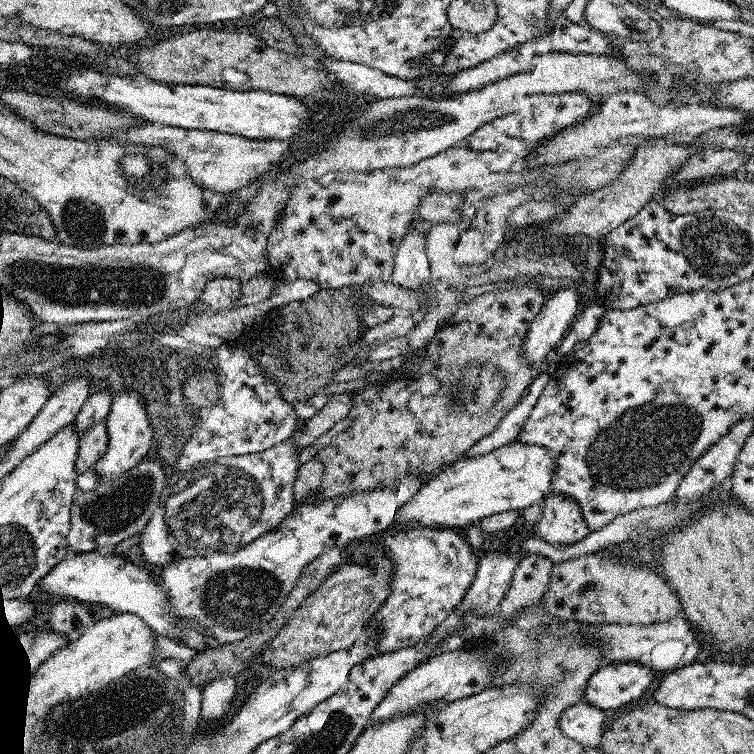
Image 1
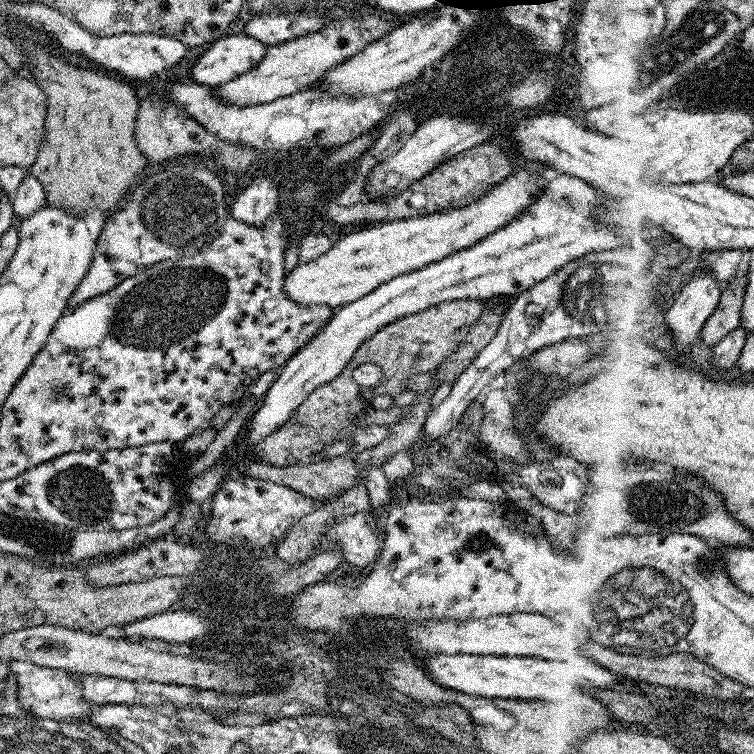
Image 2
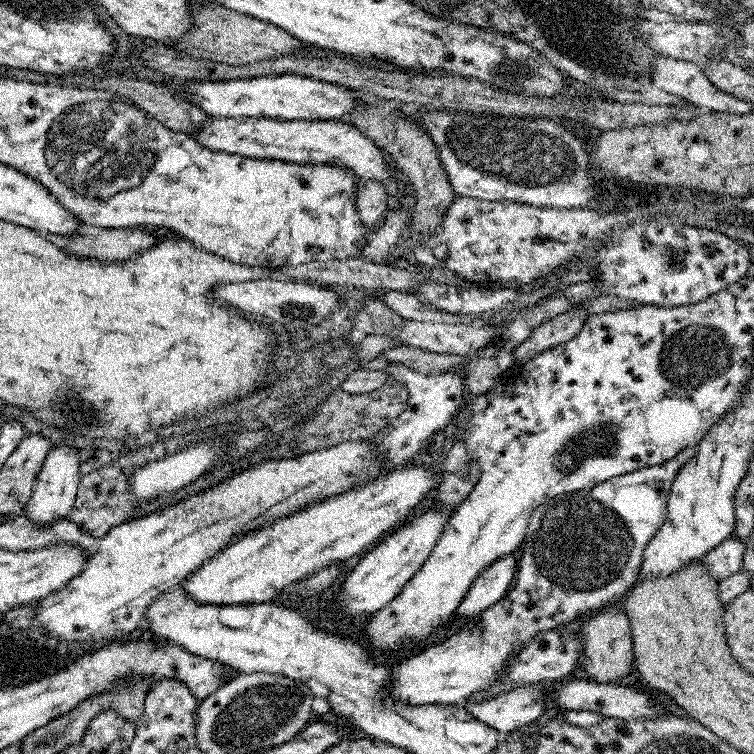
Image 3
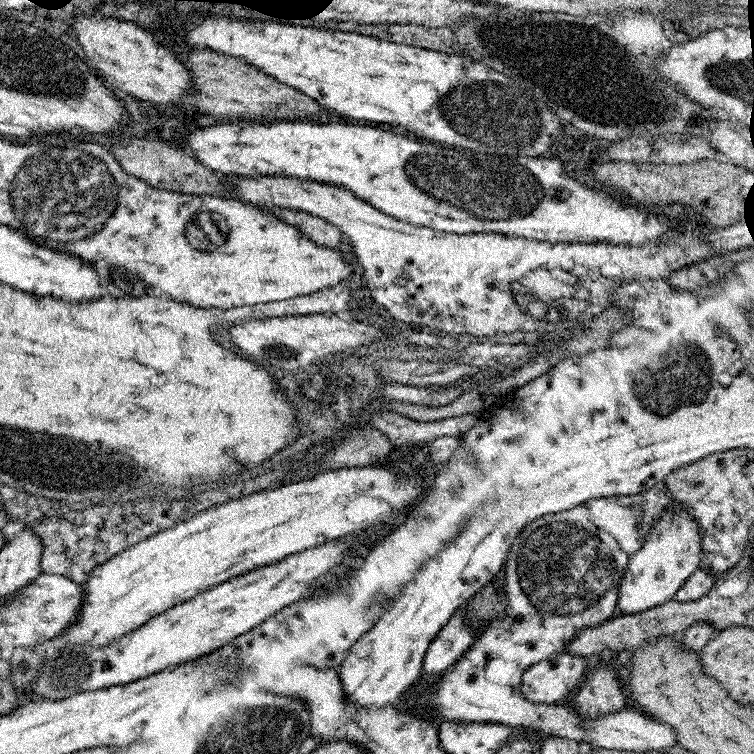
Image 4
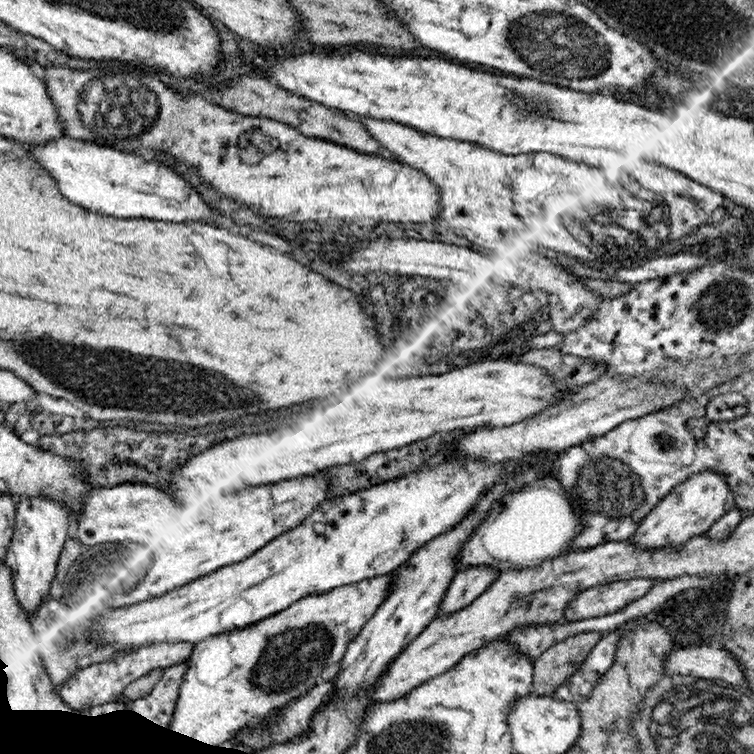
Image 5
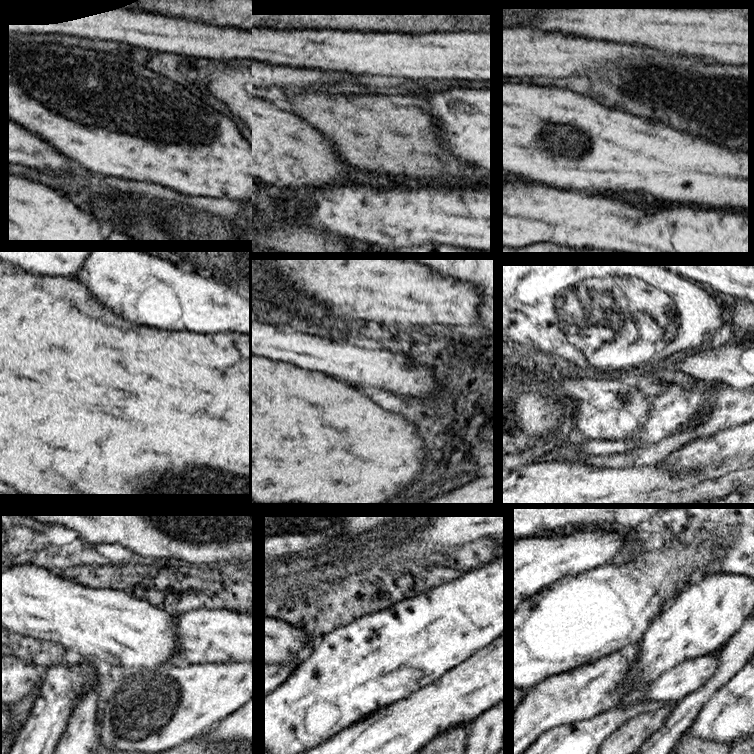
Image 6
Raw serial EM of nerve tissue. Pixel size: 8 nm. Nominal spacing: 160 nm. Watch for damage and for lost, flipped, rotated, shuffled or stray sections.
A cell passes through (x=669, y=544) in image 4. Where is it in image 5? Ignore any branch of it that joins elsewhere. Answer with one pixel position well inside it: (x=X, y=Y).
(x=690, y=509)

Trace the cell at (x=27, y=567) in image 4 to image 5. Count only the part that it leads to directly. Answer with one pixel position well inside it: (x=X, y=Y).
(x=41, y=523)

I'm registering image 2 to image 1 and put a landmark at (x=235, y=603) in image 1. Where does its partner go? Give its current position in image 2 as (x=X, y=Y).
(x=578, y=194)

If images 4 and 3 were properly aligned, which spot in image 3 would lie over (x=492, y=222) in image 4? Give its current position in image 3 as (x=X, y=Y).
(x=528, y=188)

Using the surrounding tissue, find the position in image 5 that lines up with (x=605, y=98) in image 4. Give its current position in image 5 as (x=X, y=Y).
(x=660, y=25)

